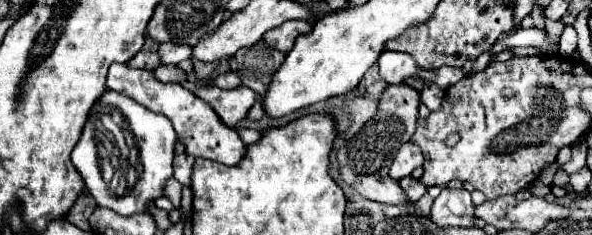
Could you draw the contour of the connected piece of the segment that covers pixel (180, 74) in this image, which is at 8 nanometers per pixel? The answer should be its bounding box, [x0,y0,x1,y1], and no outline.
[154,65,188,83]

